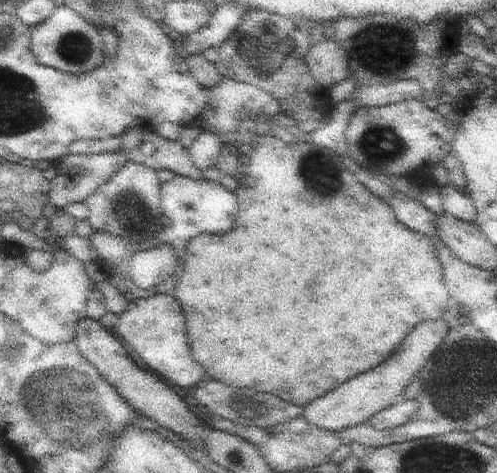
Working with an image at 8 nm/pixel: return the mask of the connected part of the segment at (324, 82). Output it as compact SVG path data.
M335 41L312 45L306 62L316 84L325 91L350 77L347 55Z

